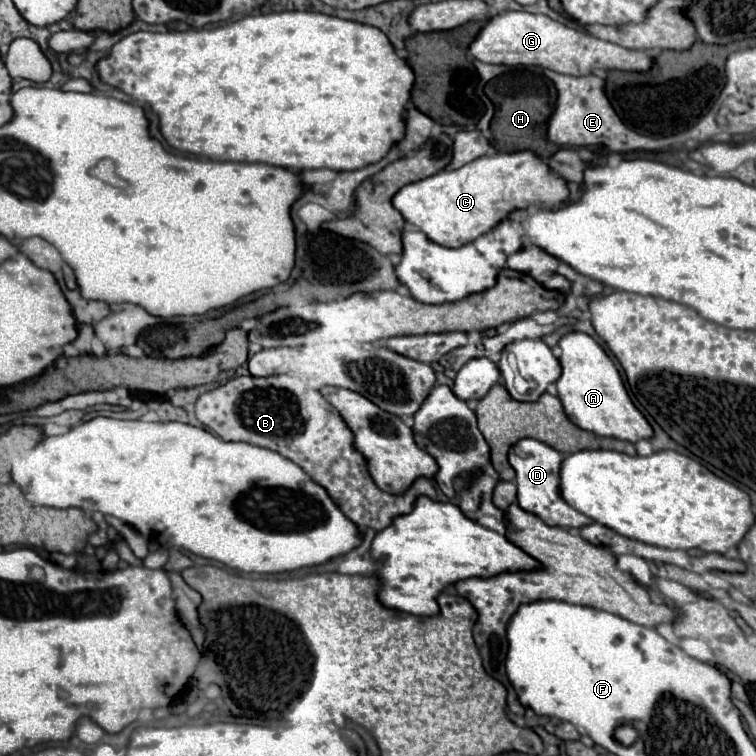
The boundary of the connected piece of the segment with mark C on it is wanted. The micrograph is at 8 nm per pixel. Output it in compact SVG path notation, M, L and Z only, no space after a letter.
M524 150L480 156L458 170L440 170L424 180L406 184L394 194L392 206L408 224L422 230L432 242L448 248L460 248L496 228L514 208L544 208L560 204L566 198L566 182L556 178L546 162Z

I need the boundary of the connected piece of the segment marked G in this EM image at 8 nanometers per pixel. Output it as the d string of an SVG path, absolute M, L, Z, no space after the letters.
M508 10L504 14L496 14L488 18L484 28L470 44L470 54L476 60L486 64L542 66L570 76L584 76L590 74L594 68L644 72L652 66L652 58L648 58L648 54L642 50L628 50L616 46L612 42L600 40L586 32L568 28L566 24L556 22L544 14L530 14L530 12L516 12L516 10Z

